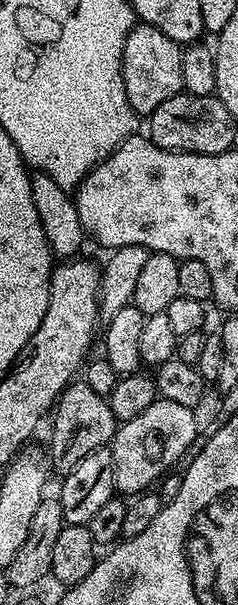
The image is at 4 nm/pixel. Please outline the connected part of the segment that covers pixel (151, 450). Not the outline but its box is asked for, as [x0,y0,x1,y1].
[110,397,198,497]

